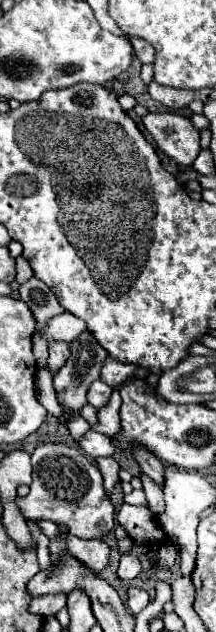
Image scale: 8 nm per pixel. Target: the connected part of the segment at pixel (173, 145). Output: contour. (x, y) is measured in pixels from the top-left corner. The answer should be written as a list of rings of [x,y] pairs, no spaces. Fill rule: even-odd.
[[[148,112],[146,116],[142,116],[142,124],[150,132],[158,148],[178,164],[190,166],[198,156],[200,134],[184,116],[174,112]]]

